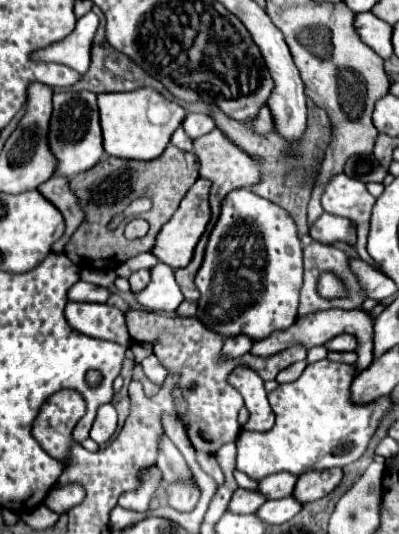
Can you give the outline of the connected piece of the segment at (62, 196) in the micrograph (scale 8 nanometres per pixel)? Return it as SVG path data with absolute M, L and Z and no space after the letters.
M49 178L47 182L43 182L39 188L37 188L65 218L65 232L63 236L51 246L53 252L63 252L63 246L65 242L71 238L73 230L83 222L83 214L81 214L81 208L77 206L77 200L73 198L73 192L69 190L67 186L67 178Z

